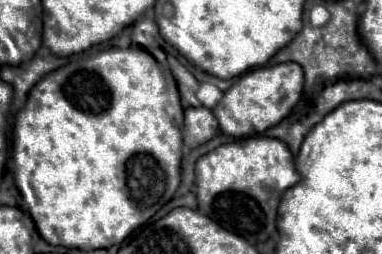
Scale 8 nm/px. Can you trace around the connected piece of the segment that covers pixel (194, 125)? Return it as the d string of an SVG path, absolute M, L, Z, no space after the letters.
M188 107L184 113L184 145L194 149L210 141L218 131L218 121L208 107Z

